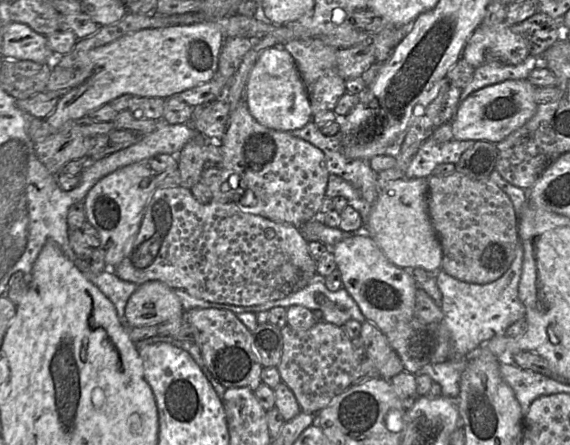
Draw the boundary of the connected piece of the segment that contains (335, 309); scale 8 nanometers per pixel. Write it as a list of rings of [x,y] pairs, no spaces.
[[[317,272],[313,280],[311,280],[311,282],[306,287],[298,291],[295,291],[294,293],[290,294],[289,296],[283,299],[268,301],[266,303],[253,306],[236,306],[232,304],[209,302],[200,298],[193,297],[181,289],[174,289],[174,291],[176,295],[179,297],[182,307],[185,311],[193,308],[215,308],[215,309],[229,310],[234,314],[243,312],[258,313],[260,311],[269,311],[274,307],[288,308],[293,305],[301,305],[310,310],[322,311],[323,313],[322,320],[340,327],[343,327],[344,324],[350,319],[357,320],[361,324],[366,320],[366,317],[361,312],[359,306],[345,288],[342,287],[338,291],[330,291],[325,285],[324,278],[320,277],[317,274]]]

